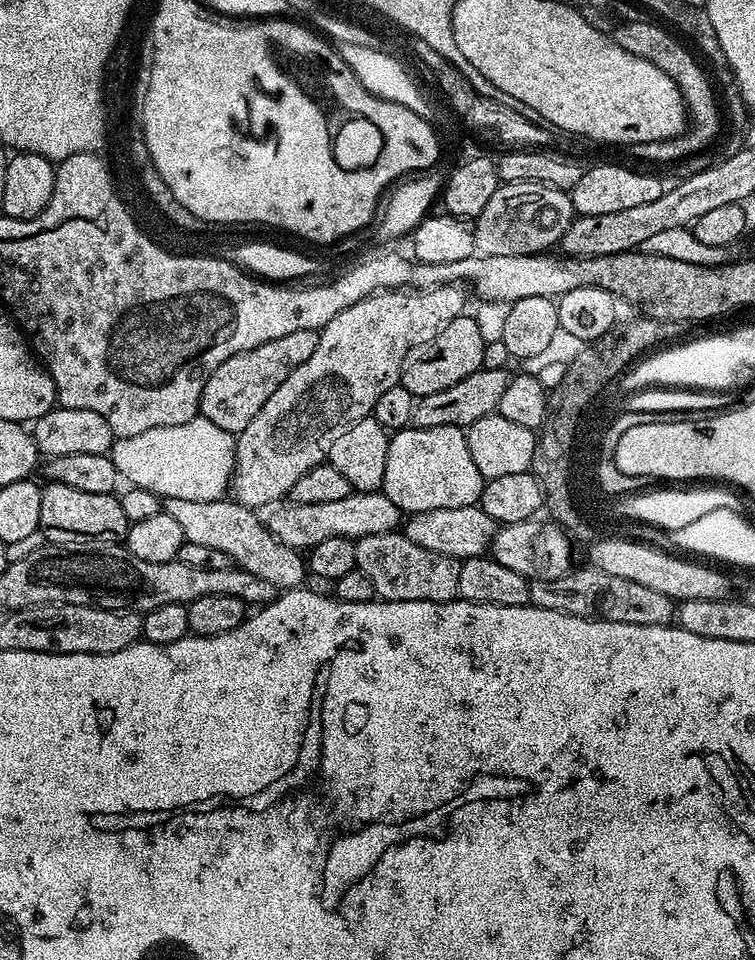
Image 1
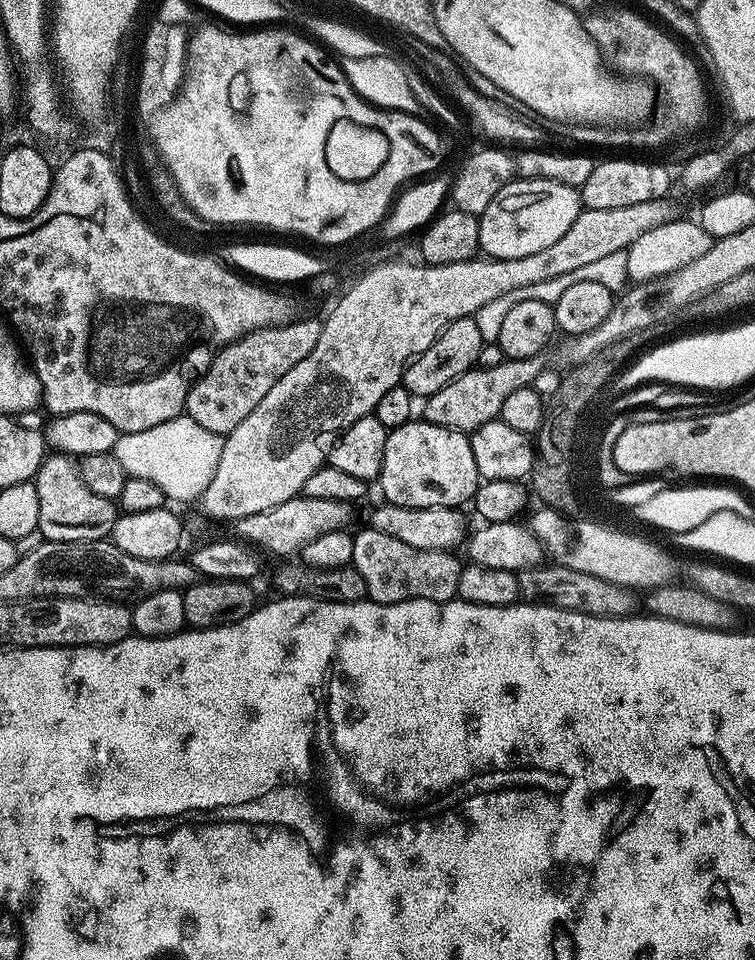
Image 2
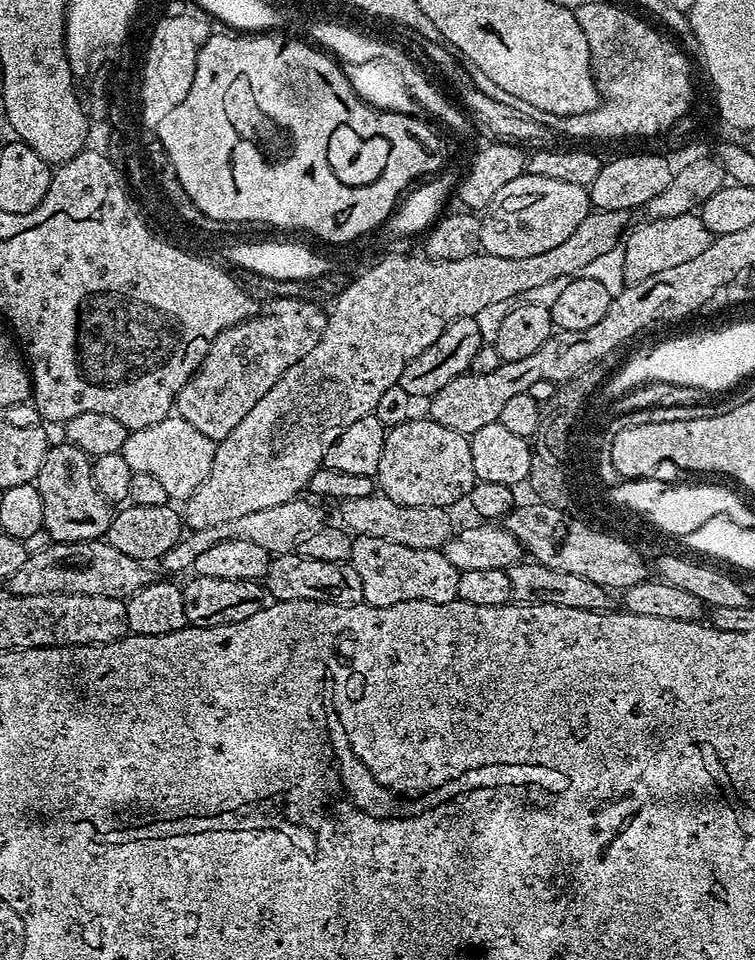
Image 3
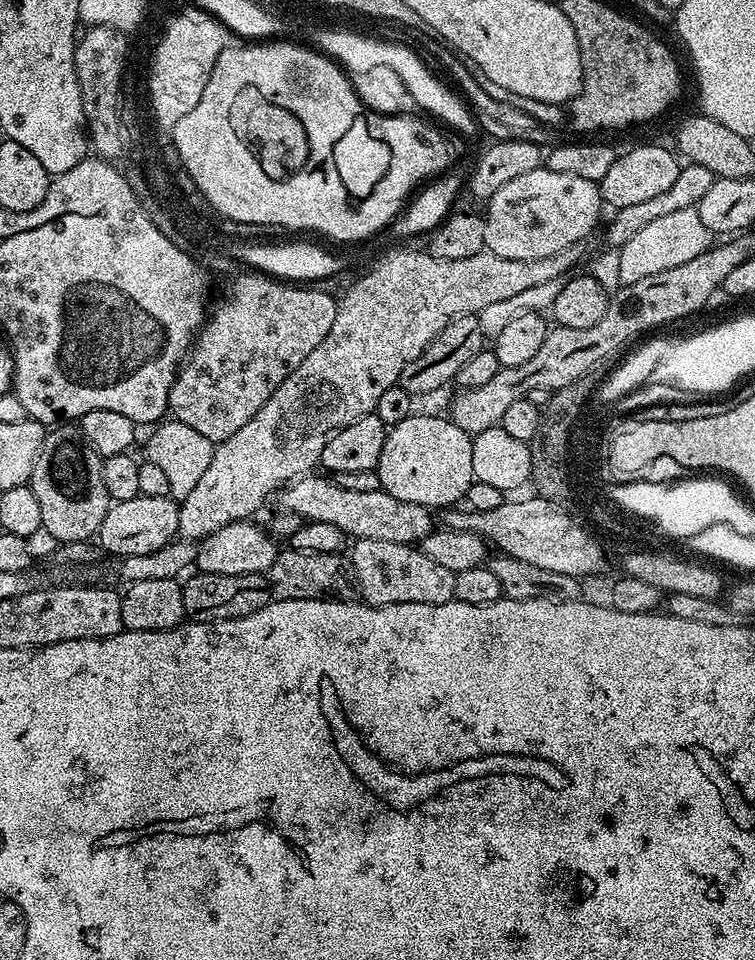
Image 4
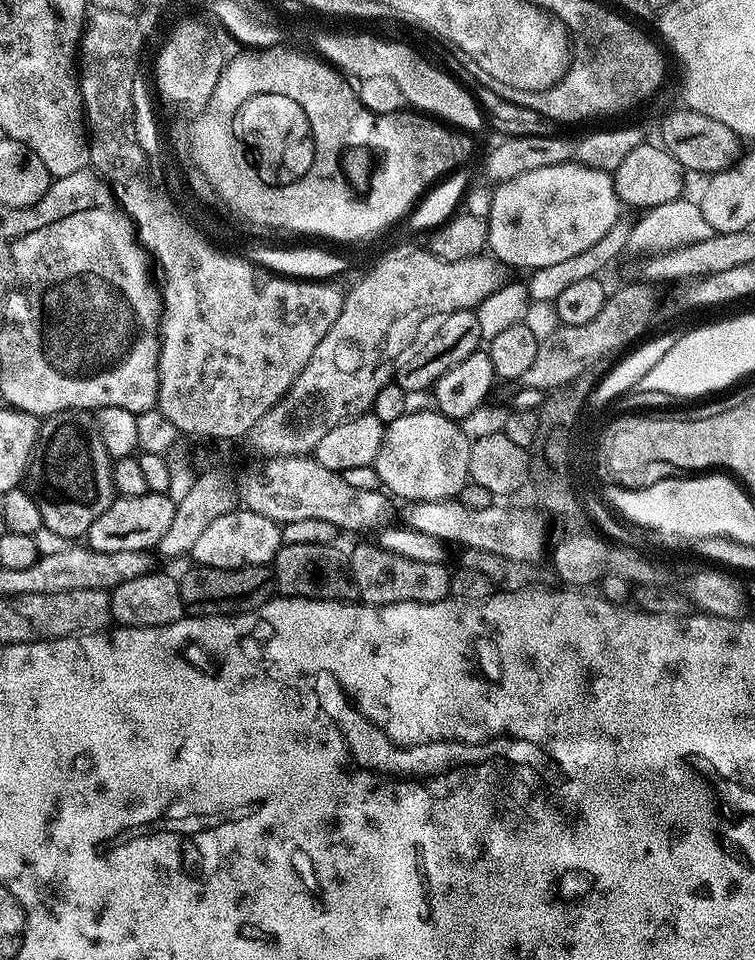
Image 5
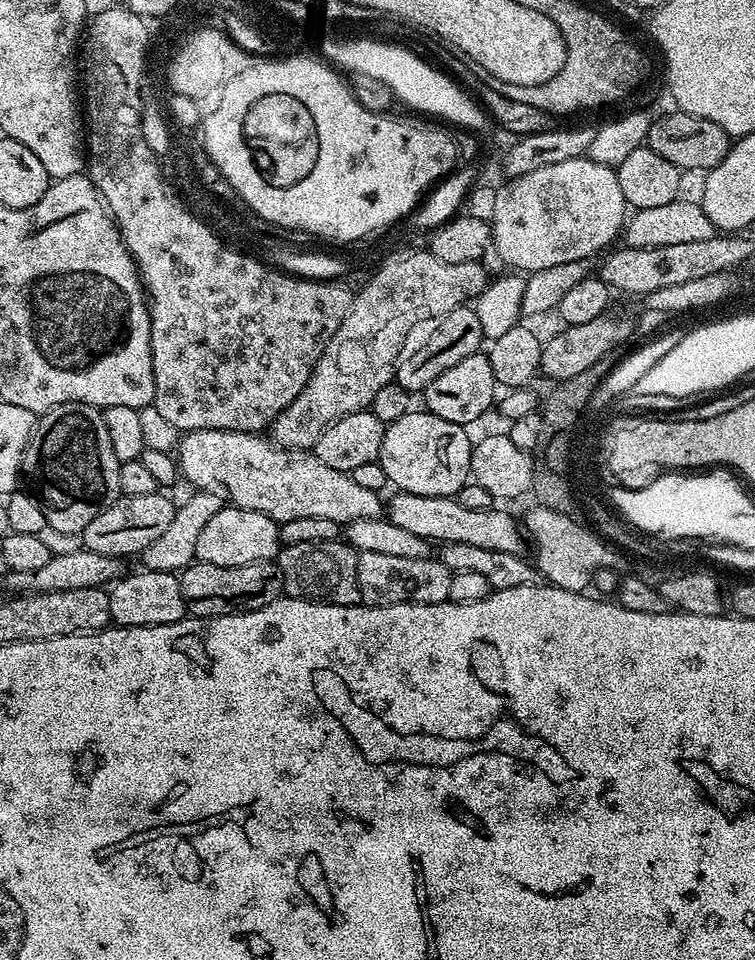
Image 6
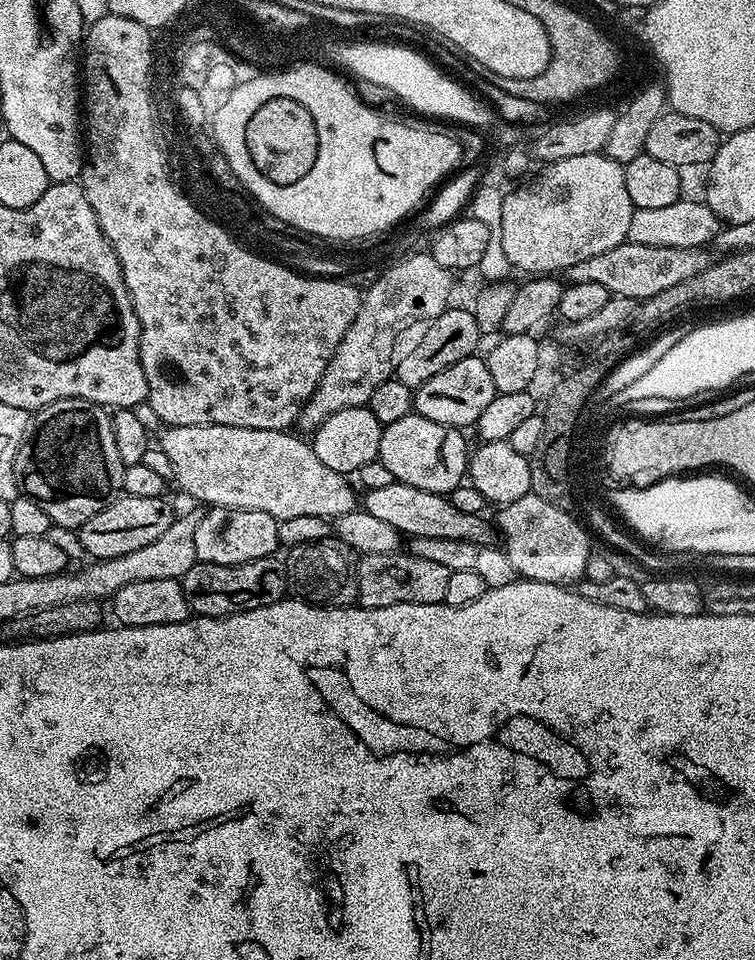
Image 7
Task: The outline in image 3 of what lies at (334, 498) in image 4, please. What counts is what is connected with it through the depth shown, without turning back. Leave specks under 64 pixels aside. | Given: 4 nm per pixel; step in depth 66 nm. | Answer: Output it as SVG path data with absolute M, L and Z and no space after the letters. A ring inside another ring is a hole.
M383 494L345 500L339 508L341 520L339 523L356 536L386 538L386 542L398 542L398 546L414 546L414 550L443 549L454 531L451 511L448 508L402 506Z

